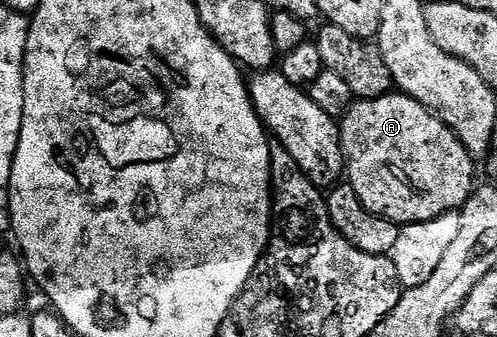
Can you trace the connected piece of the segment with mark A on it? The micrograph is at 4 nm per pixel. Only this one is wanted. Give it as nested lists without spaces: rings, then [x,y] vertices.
[[[392,93],[376,99],[359,99],[342,116],[341,134],[349,166],[349,186],[367,209],[389,221],[406,225],[435,219],[446,211],[459,211],[472,191],[476,190],[476,160],[467,146],[438,114],[413,97]]]

